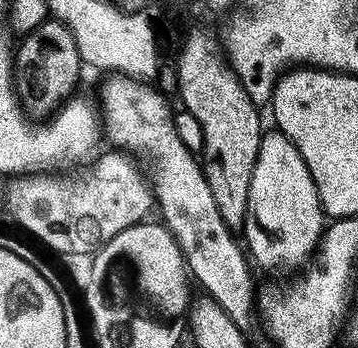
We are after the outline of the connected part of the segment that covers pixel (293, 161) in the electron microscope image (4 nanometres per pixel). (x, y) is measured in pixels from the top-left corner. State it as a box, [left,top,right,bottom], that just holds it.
[242,129,324,271]

